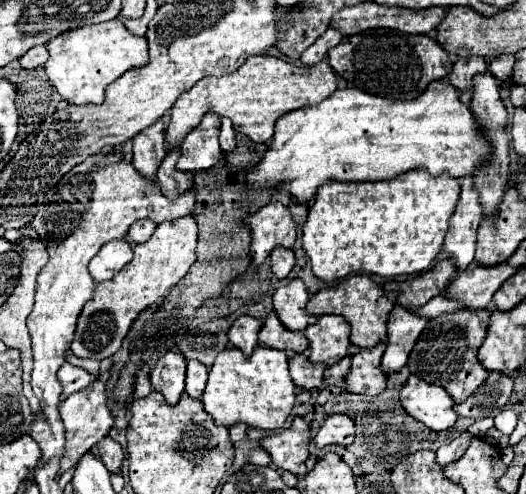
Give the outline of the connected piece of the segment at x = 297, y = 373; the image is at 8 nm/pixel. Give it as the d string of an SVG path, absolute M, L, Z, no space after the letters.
M297 354L297 356L293 356L289 360L289 372L291 372L293 382L299 388L303 388L303 390L323 388L323 372L325 372L325 366L315 366L303 354Z

